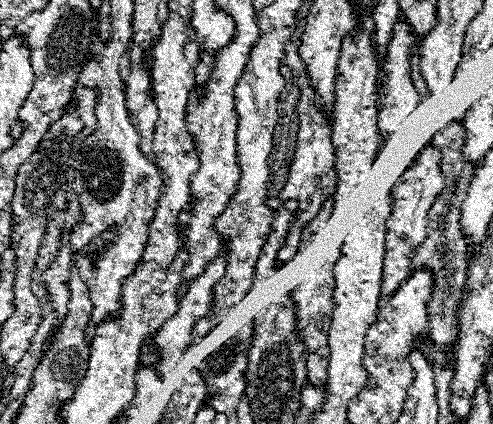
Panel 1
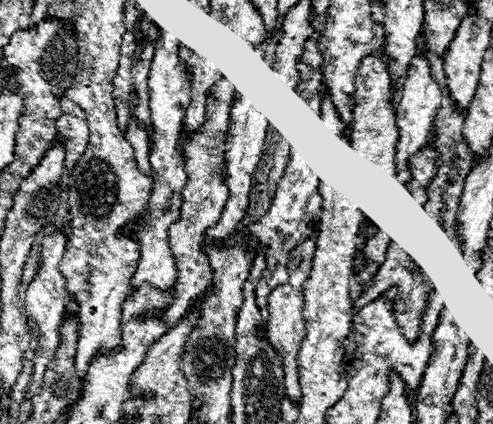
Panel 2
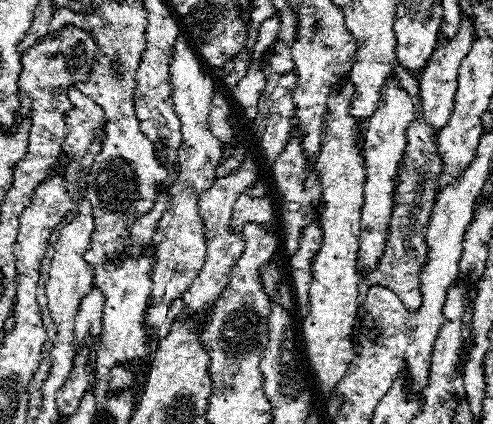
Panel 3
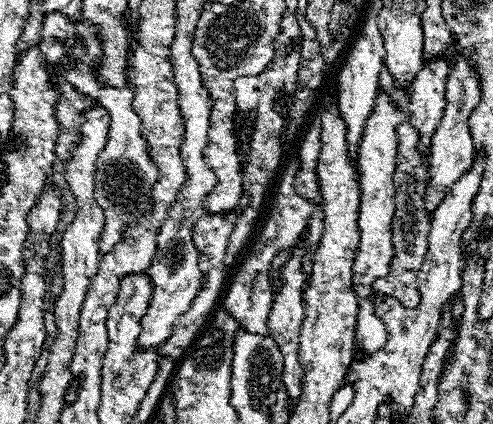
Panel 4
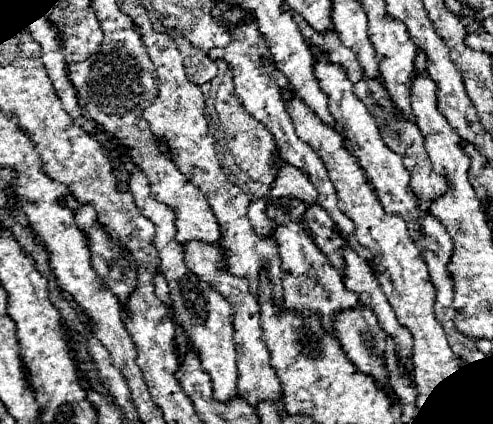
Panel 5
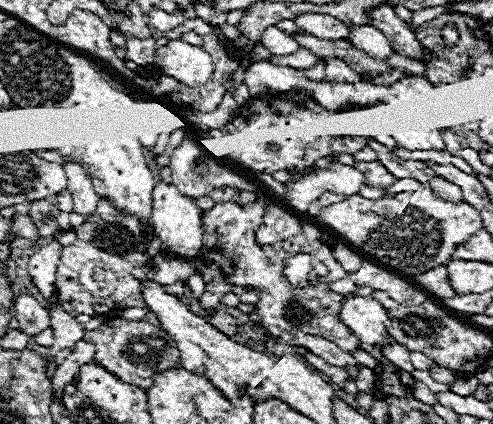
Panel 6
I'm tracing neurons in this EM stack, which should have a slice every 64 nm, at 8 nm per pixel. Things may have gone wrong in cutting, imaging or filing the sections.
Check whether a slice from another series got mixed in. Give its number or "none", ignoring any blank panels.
6

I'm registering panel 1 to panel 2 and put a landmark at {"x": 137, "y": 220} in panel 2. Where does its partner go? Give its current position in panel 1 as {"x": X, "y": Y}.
{"x": 143, "y": 204}

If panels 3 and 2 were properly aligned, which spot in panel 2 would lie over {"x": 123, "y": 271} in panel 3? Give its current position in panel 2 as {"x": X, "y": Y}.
{"x": 100, "y": 276}

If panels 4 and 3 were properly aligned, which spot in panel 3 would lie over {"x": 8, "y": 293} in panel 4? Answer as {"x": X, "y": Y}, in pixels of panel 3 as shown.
{"x": 0, "y": 294}

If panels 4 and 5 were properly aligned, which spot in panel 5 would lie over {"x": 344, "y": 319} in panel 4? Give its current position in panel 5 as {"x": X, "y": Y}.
{"x": 401, "y": 241}

